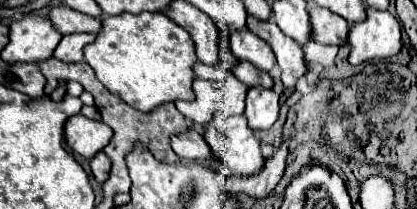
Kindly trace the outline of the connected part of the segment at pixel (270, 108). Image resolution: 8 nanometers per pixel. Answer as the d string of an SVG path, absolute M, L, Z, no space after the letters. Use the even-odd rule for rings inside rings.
M249 89L245 117L253 131L267 131L279 119L279 95L269 89Z

